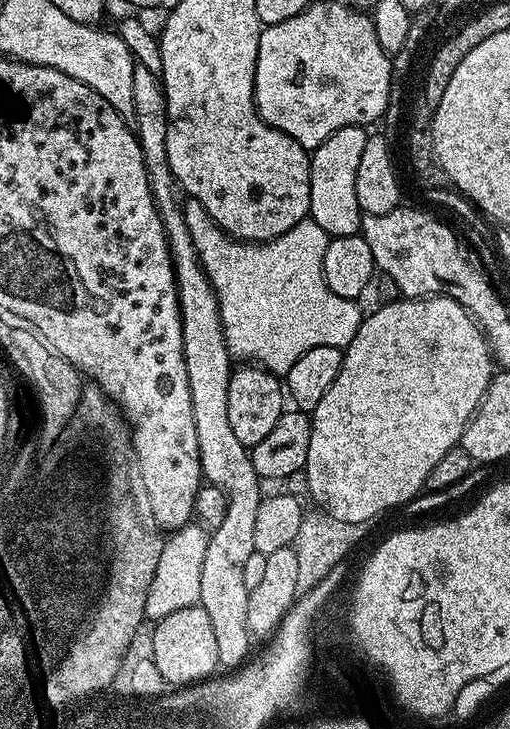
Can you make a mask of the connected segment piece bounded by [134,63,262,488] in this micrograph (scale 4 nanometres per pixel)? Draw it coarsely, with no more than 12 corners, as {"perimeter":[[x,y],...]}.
{"perimeter":[[134,66],[134,131],[166,230],[207,483],[262,482],[228,413],[216,291],[166,158],[160,76]]}

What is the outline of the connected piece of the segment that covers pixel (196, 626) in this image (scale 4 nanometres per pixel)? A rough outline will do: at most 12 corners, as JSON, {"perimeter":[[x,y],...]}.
{"perimeter":[[204,608],[155,621],[150,657],[168,686],[221,667]]}

